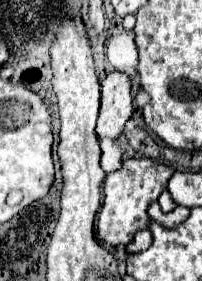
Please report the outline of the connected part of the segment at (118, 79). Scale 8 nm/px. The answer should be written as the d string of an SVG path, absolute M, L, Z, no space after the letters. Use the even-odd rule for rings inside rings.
M113 72L101 82L101 110L97 120L97 138L119 138L123 134L125 122L133 114L129 78L125 74Z

